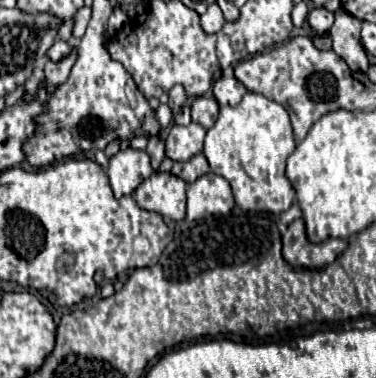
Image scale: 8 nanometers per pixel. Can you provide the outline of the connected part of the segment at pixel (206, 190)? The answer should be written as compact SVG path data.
M206 173L200 181L188 185L186 219L202 219L208 215L228 215L234 207L234 195L228 181L216 173Z

